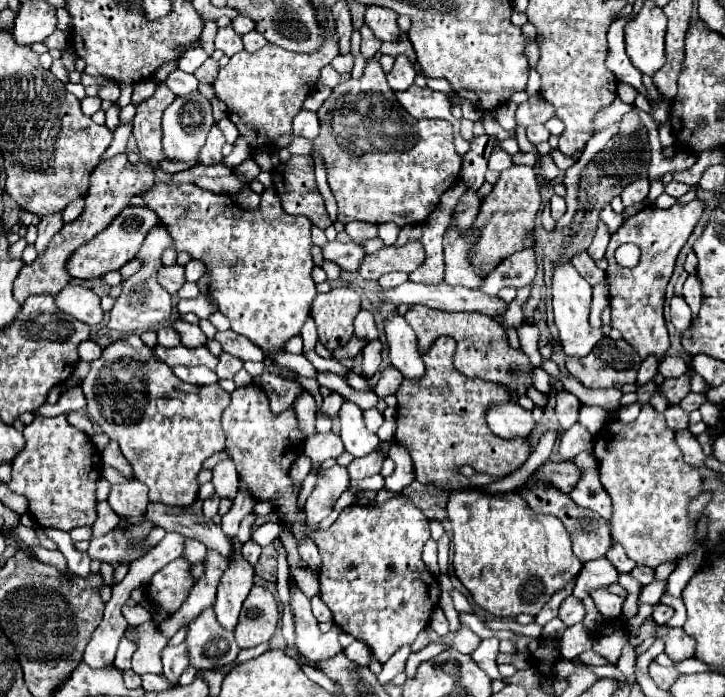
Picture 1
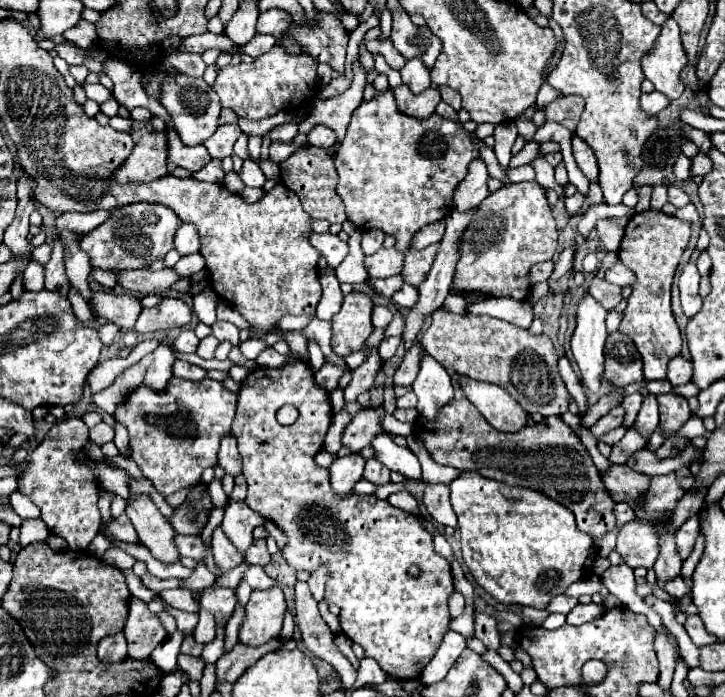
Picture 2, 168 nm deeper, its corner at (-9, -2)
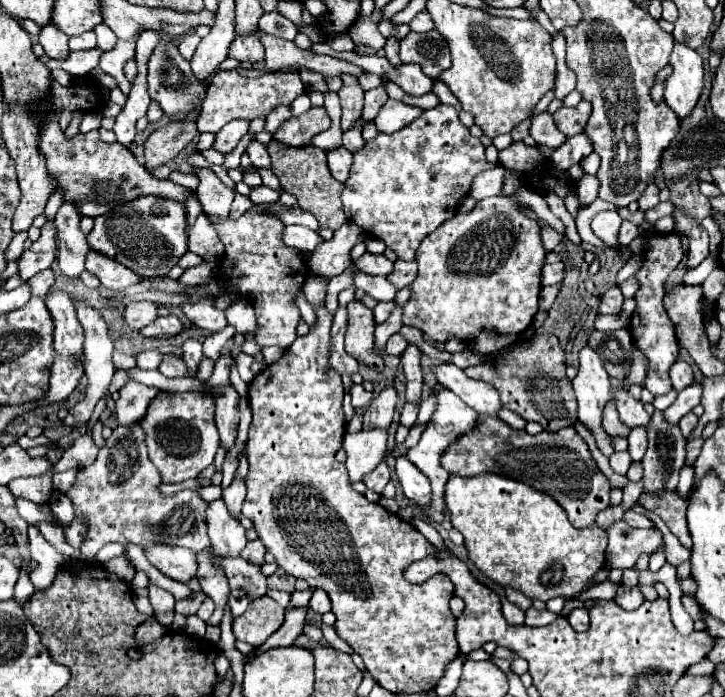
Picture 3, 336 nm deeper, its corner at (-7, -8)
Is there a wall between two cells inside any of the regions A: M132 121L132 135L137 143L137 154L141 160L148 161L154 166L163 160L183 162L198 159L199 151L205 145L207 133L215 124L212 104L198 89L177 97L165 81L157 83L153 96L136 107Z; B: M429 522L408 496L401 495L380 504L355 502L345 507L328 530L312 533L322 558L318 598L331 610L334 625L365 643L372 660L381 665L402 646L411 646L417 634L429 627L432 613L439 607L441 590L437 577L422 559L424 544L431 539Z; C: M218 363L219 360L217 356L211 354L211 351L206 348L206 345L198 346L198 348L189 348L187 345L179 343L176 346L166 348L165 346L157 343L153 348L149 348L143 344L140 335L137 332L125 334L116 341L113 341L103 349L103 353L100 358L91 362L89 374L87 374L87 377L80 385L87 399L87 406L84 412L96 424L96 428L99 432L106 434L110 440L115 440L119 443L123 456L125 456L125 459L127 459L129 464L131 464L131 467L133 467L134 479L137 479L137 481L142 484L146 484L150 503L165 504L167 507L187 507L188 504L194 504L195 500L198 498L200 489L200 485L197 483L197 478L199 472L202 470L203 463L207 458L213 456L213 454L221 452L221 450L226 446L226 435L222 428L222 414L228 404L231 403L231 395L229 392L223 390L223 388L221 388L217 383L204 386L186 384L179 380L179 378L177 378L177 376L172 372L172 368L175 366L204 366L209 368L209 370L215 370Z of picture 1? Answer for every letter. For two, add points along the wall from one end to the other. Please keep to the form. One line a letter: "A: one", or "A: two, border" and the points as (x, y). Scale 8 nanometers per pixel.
A: two, border (176, 96), (161, 116), (161, 146), (164, 153), (170, 159)
B: one
C: two, border (152, 348), (151, 352), (155, 357), (171, 369)

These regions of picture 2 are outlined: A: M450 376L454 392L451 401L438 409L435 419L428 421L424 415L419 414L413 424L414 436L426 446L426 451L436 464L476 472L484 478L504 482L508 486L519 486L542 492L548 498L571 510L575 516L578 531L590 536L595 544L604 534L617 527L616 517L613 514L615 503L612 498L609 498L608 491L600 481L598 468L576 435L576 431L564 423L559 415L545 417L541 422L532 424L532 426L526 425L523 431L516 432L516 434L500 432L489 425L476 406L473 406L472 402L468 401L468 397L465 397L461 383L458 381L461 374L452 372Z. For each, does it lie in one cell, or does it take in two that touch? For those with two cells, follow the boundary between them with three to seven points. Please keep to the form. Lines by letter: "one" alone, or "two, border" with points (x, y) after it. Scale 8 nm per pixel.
A: one

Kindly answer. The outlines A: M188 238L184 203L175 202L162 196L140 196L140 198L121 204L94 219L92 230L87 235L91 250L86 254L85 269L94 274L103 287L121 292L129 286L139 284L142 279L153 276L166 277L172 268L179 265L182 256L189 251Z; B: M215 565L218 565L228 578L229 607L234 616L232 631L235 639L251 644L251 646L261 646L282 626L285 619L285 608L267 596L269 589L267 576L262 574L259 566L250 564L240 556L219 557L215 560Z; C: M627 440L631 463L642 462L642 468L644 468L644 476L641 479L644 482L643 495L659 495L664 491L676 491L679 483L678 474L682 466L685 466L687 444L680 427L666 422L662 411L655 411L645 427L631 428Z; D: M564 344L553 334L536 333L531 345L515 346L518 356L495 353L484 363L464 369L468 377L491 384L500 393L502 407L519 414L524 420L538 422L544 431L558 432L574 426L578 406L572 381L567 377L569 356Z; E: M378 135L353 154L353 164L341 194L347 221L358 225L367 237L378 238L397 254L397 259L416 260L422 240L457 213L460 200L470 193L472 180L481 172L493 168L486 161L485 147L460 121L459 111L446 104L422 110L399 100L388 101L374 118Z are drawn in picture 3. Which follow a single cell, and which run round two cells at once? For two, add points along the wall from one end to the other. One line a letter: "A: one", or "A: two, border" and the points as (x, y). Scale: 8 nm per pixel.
A: two, border (91, 249), (108, 255), (129, 267), (141, 279)
B: two, border (266, 595), (256, 597), (239, 615), (234, 617)
C: two, border (645, 427), (646, 449), (641, 461)
D: one
E: two, border (422, 110), (415, 119), (403, 127), (389, 133), (379, 133)

